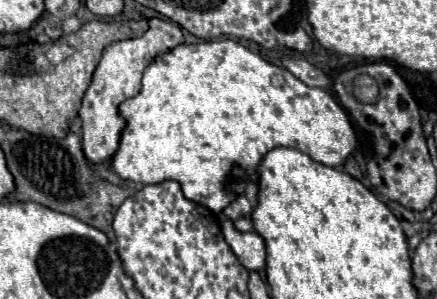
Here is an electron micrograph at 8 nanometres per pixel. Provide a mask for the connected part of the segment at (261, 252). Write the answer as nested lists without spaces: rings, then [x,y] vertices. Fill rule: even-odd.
[[[224,213],[218,215],[220,225],[226,237],[226,243],[232,247],[234,255],[240,259],[240,263],[250,271],[260,271],[266,267],[266,245],[264,239],[256,231],[242,233],[234,227],[234,221],[228,219]]]

